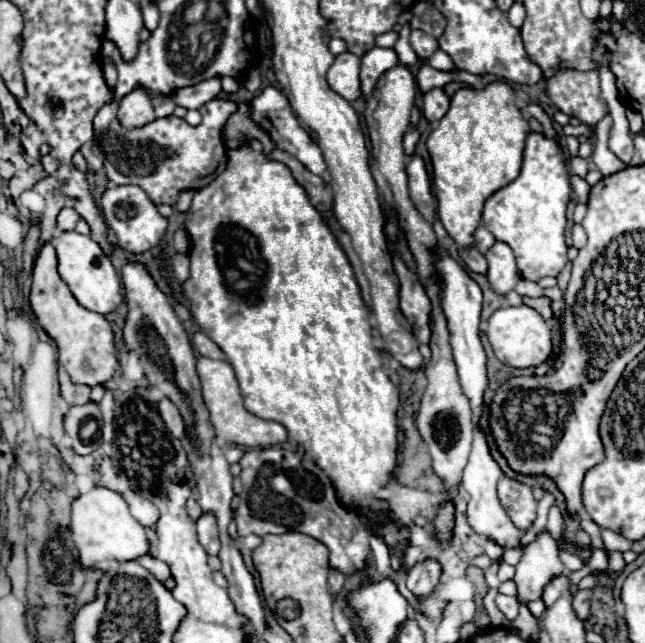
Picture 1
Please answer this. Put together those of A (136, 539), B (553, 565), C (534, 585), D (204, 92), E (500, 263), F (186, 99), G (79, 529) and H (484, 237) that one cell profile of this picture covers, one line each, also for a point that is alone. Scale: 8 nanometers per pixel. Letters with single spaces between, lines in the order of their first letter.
A G
B C
D F
E
H

